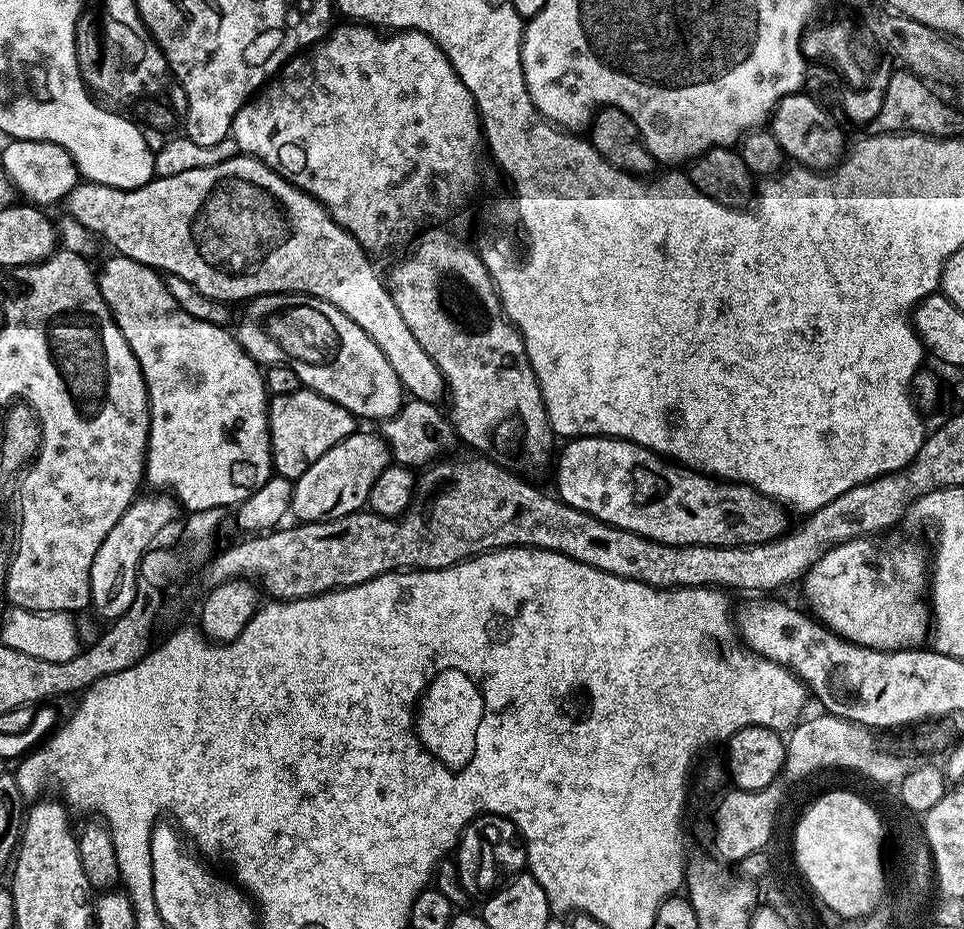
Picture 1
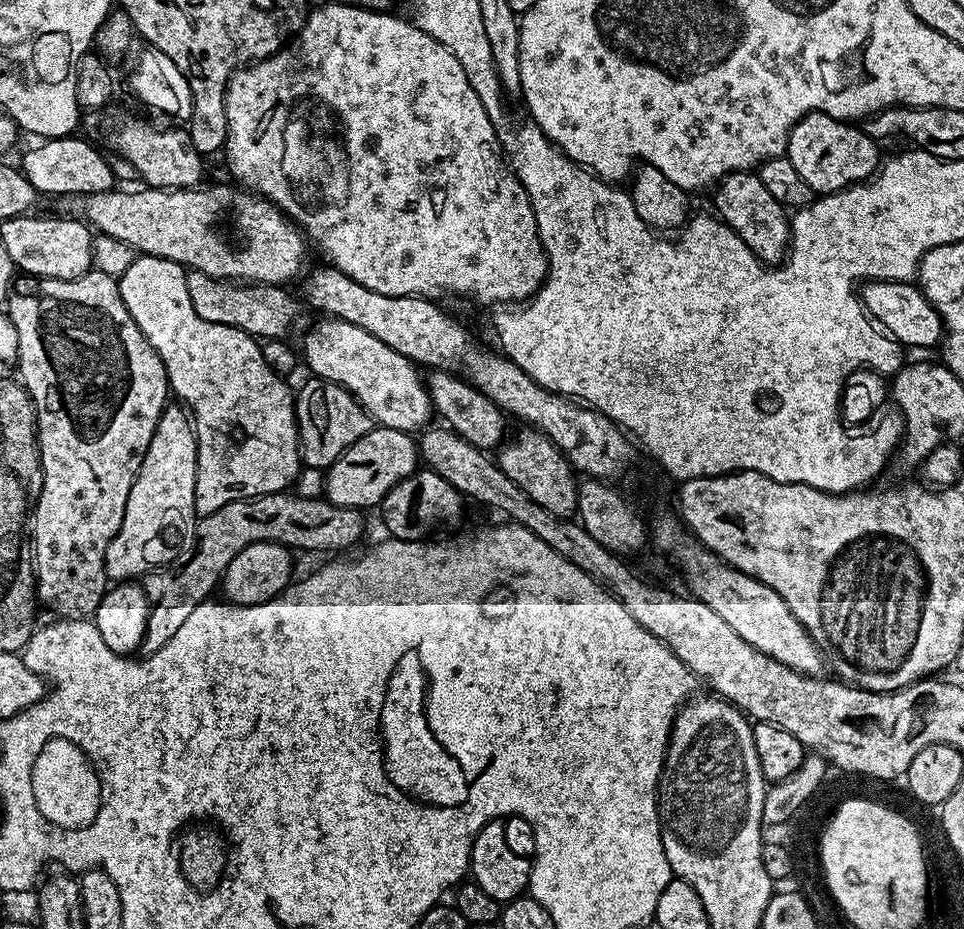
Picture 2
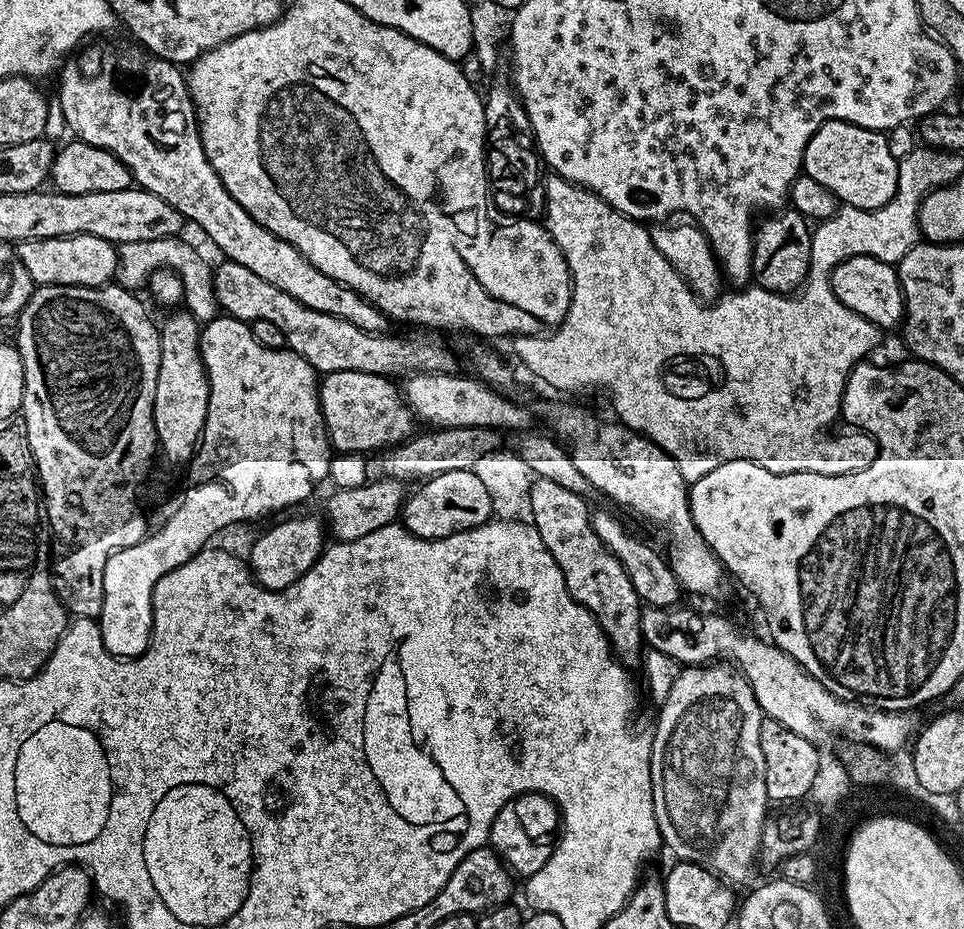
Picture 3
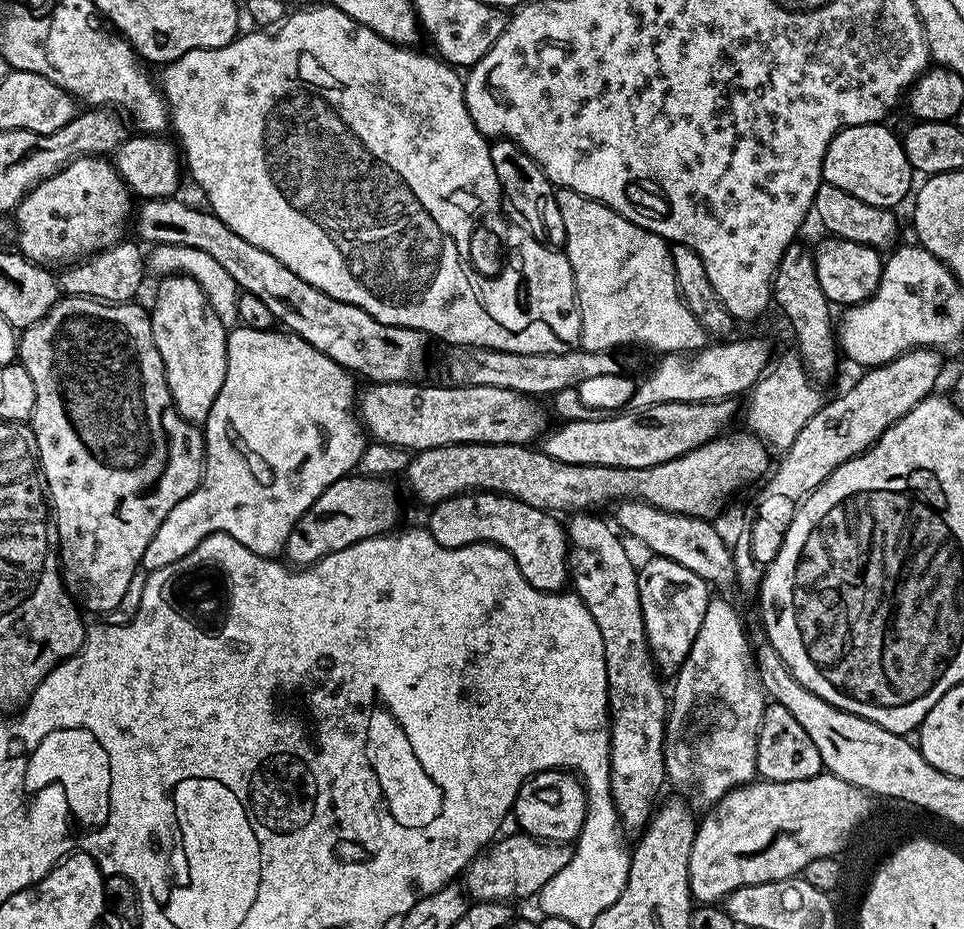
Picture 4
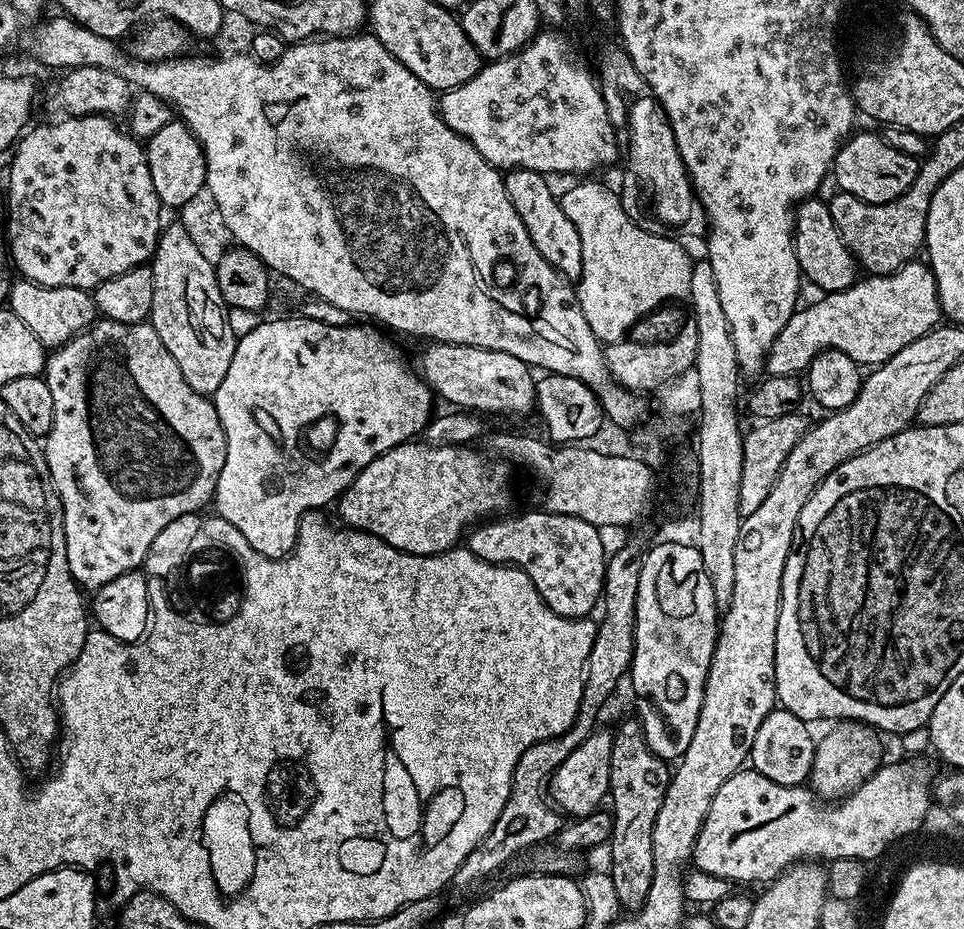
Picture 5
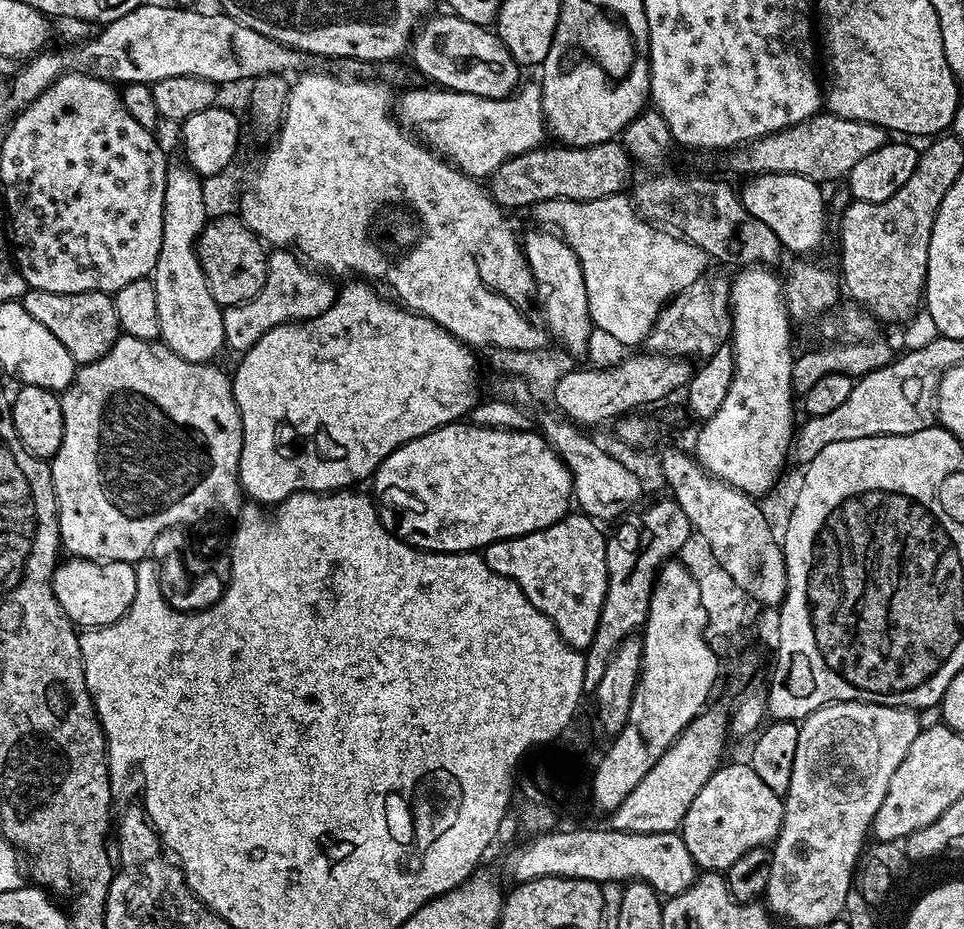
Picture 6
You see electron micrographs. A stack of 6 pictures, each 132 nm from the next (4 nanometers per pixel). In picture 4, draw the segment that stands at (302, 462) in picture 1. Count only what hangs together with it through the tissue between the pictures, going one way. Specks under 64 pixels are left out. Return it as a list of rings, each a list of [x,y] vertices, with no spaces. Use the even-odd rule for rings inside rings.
[[[372,382],[365,392],[363,389],[362,424],[373,441],[415,454],[447,444],[531,445],[545,431],[543,403],[521,392],[502,390],[502,386],[461,384],[439,388],[436,384],[416,383],[420,382]]]

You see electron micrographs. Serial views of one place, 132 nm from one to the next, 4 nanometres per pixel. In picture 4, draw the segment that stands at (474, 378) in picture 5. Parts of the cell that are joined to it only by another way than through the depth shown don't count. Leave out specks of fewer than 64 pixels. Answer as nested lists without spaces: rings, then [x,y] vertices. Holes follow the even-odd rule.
[[[177,198],[145,200],[135,209],[134,232],[135,228],[141,236],[139,239],[149,240],[152,246],[177,244],[204,250],[226,270],[229,281],[241,293],[262,298],[277,325],[301,336],[314,350],[322,350],[322,354],[357,377],[365,376],[365,381],[402,384],[419,377],[416,375],[424,368],[426,337],[423,332],[383,324],[366,314],[366,310],[350,306],[350,302],[338,302],[330,298],[330,294],[322,294],[322,290],[310,286],[310,282],[302,282],[294,270],[282,266],[274,254],[266,254],[266,250],[258,250],[258,246],[246,242],[246,238],[234,234],[211,210],[191,208]]]

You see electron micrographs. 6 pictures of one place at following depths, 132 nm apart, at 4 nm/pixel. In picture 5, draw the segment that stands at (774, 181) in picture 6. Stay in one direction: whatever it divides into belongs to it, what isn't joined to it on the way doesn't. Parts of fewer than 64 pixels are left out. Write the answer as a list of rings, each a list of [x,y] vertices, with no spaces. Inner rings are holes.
[[[820,198],[801,200],[794,212],[794,239],[796,257],[803,279],[808,280],[821,293],[841,292],[856,283],[858,265],[855,256],[844,245],[840,231],[834,226],[834,218],[830,218],[827,203]]]

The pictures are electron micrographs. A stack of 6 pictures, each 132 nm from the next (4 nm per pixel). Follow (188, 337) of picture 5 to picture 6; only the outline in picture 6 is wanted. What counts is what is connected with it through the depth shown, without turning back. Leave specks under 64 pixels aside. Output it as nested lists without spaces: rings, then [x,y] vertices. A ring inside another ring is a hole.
[[[173,163],[166,174],[162,214],[162,250],[150,277],[158,298],[159,339],[174,354],[195,364],[215,361],[224,343],[222,306],[210,294],[206,274],[196,253],[196,239],[209,219],[210,205],[203,201],[204,180],[187,163]]]

